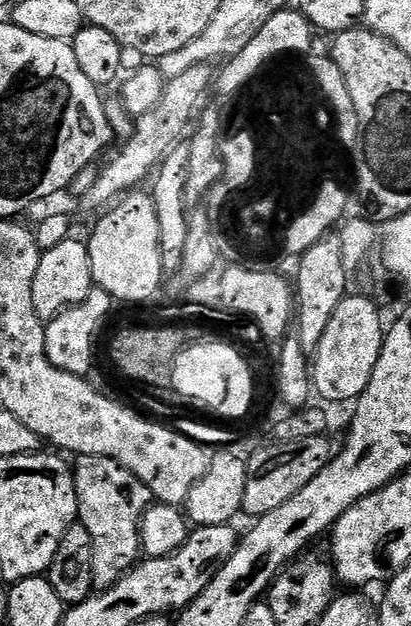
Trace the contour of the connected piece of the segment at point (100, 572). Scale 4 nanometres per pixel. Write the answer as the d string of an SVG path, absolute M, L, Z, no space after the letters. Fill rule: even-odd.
M79 456L73 464L75 474L75 493L79 503L78 523L89 530L89 538L93 538L93 589L104 592L122 578L130 568L134 568L141 559L141 522L153 503L149 486L141 482L125 466L121 466L113 458L104 456Z

